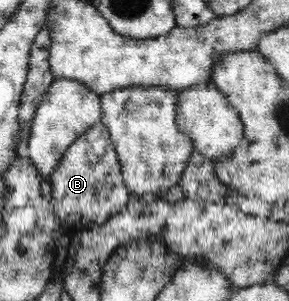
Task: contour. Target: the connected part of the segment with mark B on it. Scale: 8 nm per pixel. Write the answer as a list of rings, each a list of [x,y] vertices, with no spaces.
[[[101,122],[68,147],[49,181],[52,187],[50,204],[64,229],[85,231],[99,226],[127,205],[132,196],[120,169],[108,128]]]

